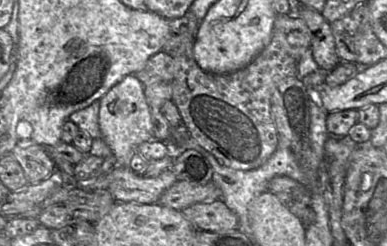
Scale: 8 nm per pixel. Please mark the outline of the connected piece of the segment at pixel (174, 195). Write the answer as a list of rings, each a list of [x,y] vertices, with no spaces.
[[[177,180],[162,193],[158,203],[181,211],[195,203],[215,201],[220,199],[220,196],[220,189],[211,181],[204,185],[195,185],[188,181]]]

